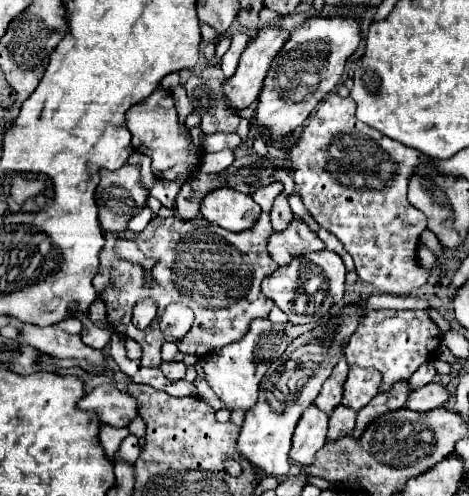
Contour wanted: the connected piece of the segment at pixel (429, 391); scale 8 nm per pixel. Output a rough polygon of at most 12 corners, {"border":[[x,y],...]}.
{"border":[[430,382],[408,396],[408,408],[426,412],[446,406],[450,390]]}

